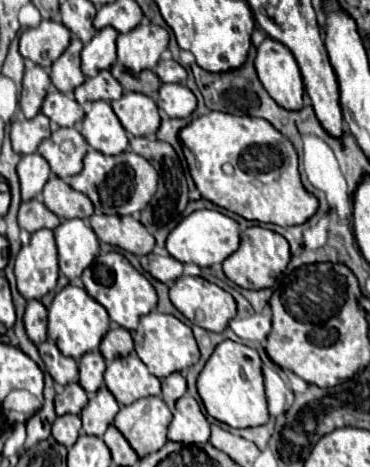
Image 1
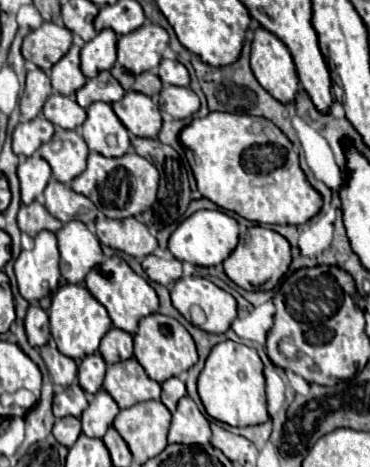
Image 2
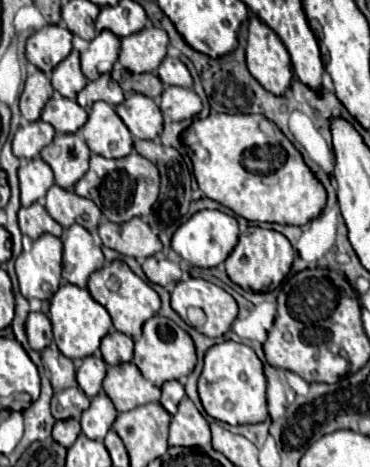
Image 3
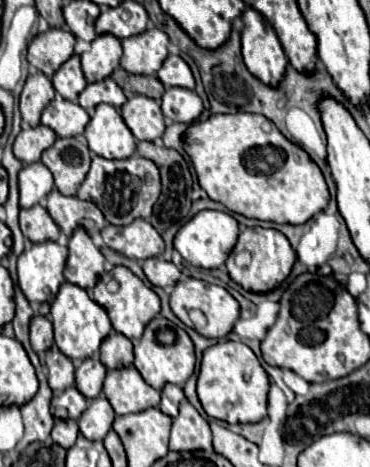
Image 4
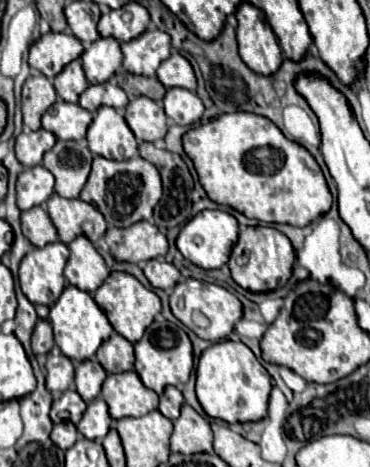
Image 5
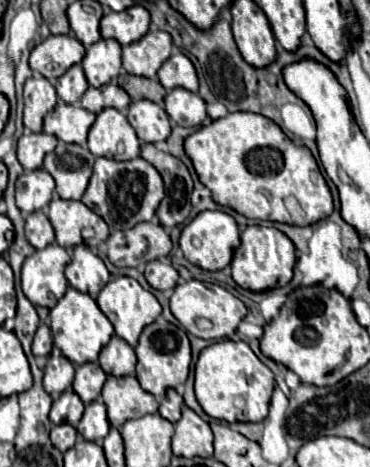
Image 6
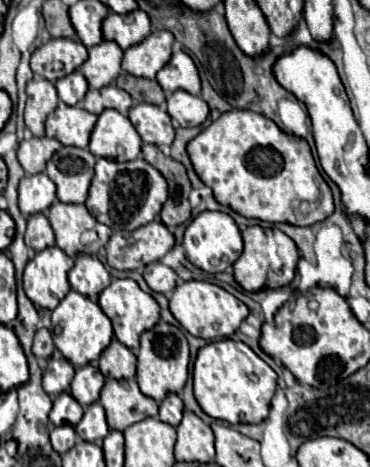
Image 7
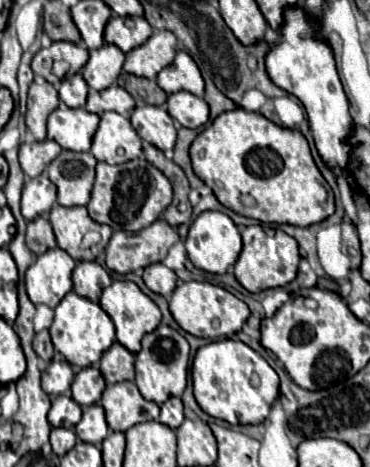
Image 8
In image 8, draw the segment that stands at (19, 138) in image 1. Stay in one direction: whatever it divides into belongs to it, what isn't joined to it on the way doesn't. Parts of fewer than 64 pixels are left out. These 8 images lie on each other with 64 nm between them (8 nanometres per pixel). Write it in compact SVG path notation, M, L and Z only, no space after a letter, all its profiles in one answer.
M54 140L20 144L18 158L20 158L20 166L24 174L30 178L40 176L46 170L46 166L60 154L60 150L62 150L60 144L56 144Z

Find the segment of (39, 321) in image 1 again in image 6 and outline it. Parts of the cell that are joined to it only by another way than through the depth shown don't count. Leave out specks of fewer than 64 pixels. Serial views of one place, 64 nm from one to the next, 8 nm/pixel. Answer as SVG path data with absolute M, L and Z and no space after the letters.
M40 324L32 342L32 352L34 356L48 356L52 350L52 332L46 324Z

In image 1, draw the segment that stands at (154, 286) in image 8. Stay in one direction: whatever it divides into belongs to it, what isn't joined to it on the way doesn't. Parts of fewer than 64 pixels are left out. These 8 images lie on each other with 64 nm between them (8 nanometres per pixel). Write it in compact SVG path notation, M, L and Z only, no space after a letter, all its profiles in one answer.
M146 254L140 258L140 264L146 272L150 272L160 282L174 282L182 276L182 264L172 256L158 256L158 254Z

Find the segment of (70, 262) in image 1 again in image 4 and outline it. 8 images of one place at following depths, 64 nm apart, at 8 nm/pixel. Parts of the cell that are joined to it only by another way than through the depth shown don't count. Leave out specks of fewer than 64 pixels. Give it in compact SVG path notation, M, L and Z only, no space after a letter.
M76 228L68 240L68 258L64 278L84 290L90 290L104 274L104 256L92 244L84 228Z

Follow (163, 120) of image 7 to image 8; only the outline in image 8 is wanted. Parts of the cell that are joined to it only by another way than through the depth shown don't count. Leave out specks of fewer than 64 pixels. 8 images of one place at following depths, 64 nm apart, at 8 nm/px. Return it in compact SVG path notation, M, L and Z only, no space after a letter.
M136 106L130 114L130 122L138 136L160 150L170 150L176 142L176 128L170 114L160 106Z

